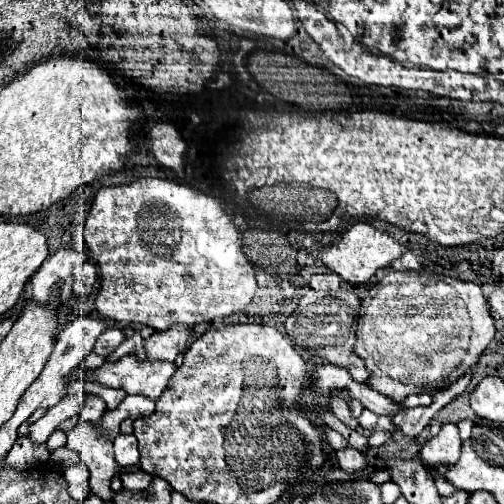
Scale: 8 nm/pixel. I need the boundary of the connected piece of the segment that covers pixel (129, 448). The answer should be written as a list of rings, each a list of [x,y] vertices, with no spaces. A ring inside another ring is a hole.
[[[119,434],[115,438],[115,460],[125,468],[139,464],[139,450],[133,434]]]

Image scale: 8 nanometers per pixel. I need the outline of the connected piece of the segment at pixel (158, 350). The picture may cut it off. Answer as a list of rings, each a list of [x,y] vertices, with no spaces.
[[[175,324],[165,332],[153,332],[153,336],[145,340],[149,360],[173,362],[177,354],[183,354],[189,348],[193,332],[195,332],[193,326],[183,326],[183,324]]]

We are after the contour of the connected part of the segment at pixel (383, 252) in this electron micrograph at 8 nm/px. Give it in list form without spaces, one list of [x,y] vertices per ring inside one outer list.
[[[359,222],[355,226],[351,226],[347,232],[343,232],[341,240],[335,244],[327,244],[325,248],[321,248],[321,262],[333,270],[335,274],[339,274],[345,282],[349,284],[363,284],[369,282],[377,270],[385,268],[391,260],[399,258],[405,252],[405,246],[397,244],[389,234],[375,230],[373,226]]]

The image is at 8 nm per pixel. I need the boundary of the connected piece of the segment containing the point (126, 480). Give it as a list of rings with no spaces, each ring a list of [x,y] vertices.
[[[135,470],[135,472],[123,472],[121,476],[121,482],[125,488],[147,488],[151,484],[151,476],[143,470]]]

